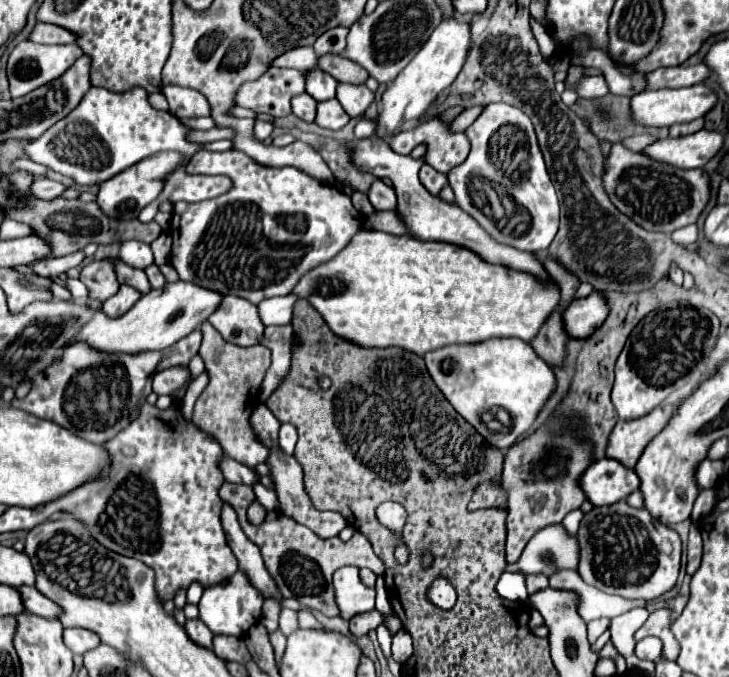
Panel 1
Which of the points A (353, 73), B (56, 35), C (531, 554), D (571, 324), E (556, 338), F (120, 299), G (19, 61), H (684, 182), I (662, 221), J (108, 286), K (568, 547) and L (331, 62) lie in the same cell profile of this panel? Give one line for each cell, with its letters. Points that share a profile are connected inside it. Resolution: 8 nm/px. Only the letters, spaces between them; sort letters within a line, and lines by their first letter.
A L
B
C K
D
E
F
G
H I
J

